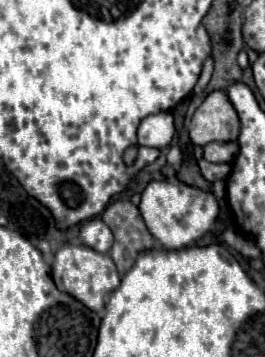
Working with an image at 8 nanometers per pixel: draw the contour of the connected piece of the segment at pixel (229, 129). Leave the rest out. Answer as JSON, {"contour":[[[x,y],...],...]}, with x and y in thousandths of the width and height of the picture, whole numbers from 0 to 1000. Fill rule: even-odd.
{"contour":[[[845,252],[792,258],[732,314],[717,392],[747,409],[785,398],[883,398],[906,370],[906,331]]]}

